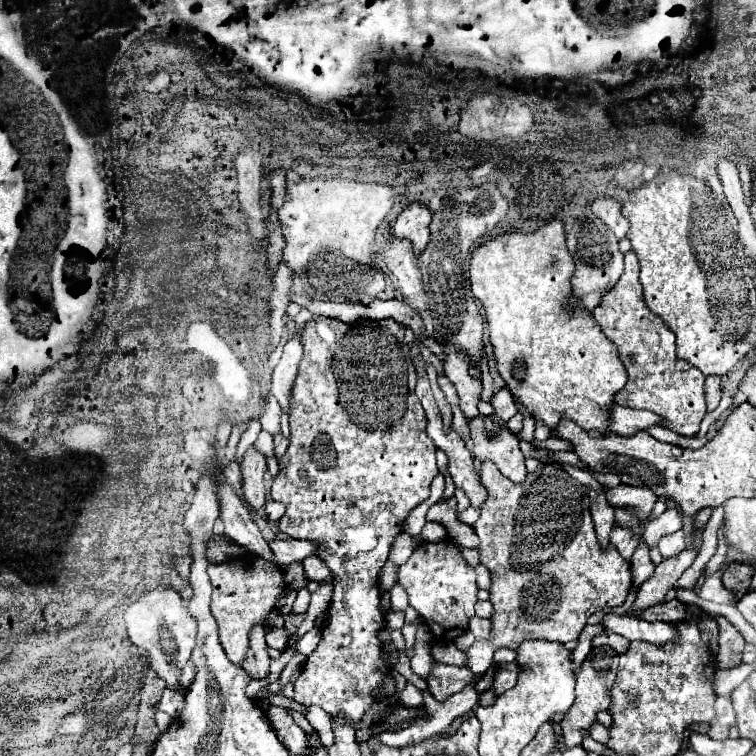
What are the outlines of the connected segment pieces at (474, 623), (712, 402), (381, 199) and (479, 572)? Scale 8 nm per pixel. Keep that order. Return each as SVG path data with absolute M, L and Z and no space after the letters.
M472 617L468 623L468 629L474 633L476 639L488 639L490 627L492 627L492 623L488 619L480 619L480 617Z
M708 375L706 377L706 403L708 411L714 411L720 403L722 391L720 391L720 377L718 375Z
M300 179L298 183L288 181L286 203L278 209L284 227L284 249L282 261L294 275L302 279L308 295L322 301L360 301L370 303L378 293L384 291L382 271L374 267L374 235L378 225L394 205L394 195L388 185L360 183L348 179Z
M478 565L474 568L479 589L488 590L491 585L491 577L488 569L483 565Z

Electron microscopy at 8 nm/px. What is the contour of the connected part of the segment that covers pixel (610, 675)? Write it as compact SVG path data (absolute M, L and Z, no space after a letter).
M594 647L592 653L588 653L586 661L580 665L580 669L576 673L576 698L574 705L564 713L564 719L560 721L564 739L568 747L580 745L584 731L588 735L590 725L596 721L596 713L598 711L606 711L610 705L610 689L614 685L616 679L616 669L618 669L618 653L610 647Z

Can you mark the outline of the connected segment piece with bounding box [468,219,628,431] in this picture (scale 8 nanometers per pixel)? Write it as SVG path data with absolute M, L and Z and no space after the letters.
M552 219L534 233L512 231L480 243L472 251L468 273L470 289L484 305L488 317L496 369L506 381L510 393L522 401L534 419L542 419L550 429L558 425L560 417L568 417L586 431L608 431L608 411L618 389L626 385L628 373L622 365L622 359L618 359L618 349L614 349L614 343L602 335L594 315L586 311L574 297L570 285L574 261L566 249L566 233L562 221Z

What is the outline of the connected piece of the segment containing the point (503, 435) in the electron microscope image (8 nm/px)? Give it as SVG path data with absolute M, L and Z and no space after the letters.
M478 415L470 419L468 425L476 459L494 461L502 475L514 483L522 483L526 477L524 455L518 439L506 429L506 425L496 415Z

